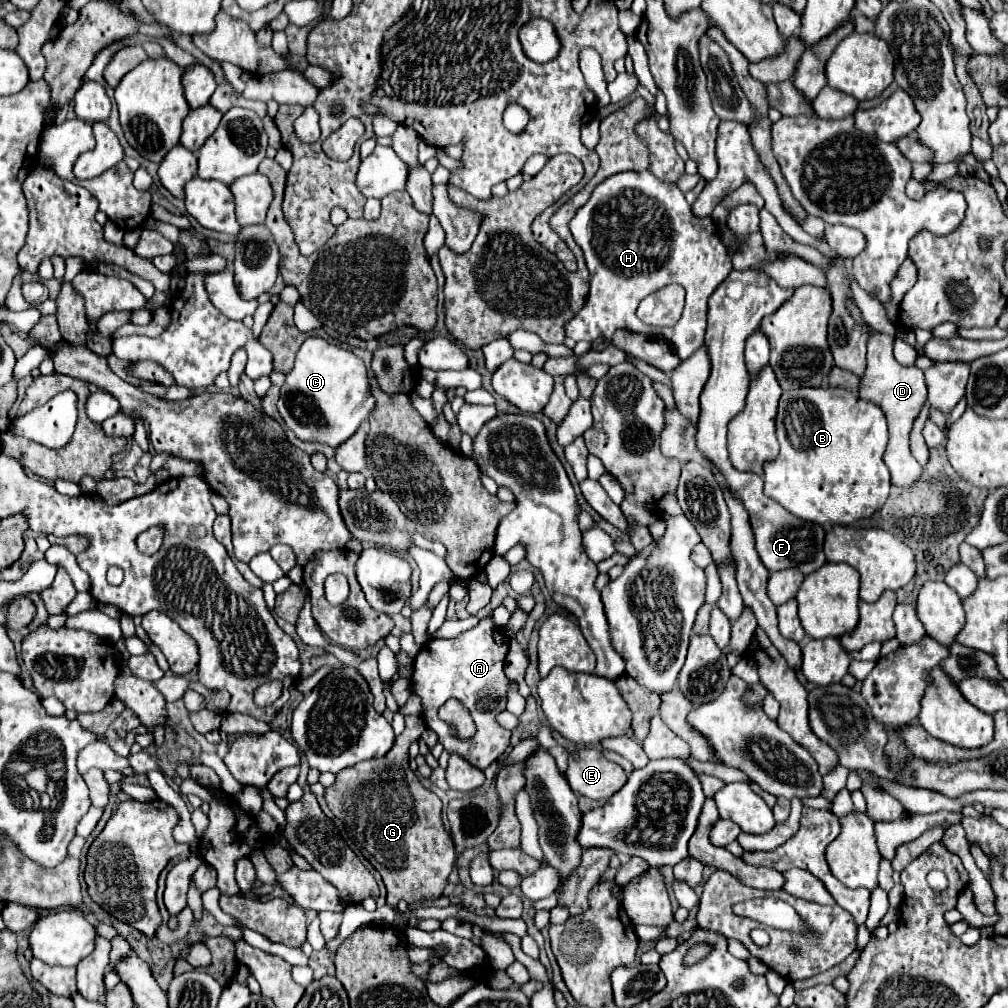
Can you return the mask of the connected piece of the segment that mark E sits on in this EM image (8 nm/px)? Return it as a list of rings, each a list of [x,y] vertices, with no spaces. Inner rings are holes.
[[[582,748],[568,756],[566,780],[570,788],[592,800],[608,800],[626,784],[624,770],[606,760],[596,748]]]

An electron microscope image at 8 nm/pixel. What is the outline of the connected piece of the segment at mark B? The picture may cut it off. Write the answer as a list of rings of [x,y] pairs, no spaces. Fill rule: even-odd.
[[[794,388],[792,392],[784,392],[780,396],[780,404],[778,404],[778,416],[776,416],[776,436],[780,442],[780,454],[776,456],[776,460],[770,460],[768,464],[764,464],[764,494],[770,496],[772,500],[776,500],[778,504],[782,504],[788,512],[792,512],[794,516],[806,520],[806,522],[816,522],[816,524],[852,524],[856,520],[862,518],[870,518],[876,510],[880,510],[888,498],[890,492],[890,472],[882,460],[886,442],[888,442],[888,432],[886,432],[886,420],[884,420],[884,412],[880,412],[880,408],[876,408],[876,404],[870,404],[868,400],[862,400],[856,392],[848,392],[844,388]]]

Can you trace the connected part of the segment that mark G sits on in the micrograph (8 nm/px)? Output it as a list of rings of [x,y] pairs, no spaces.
[[[406,716],[406,728],[396,736],[386,756],[344,768],[324,792],[330,812],[344,822],[354,846],[380,872],[388,890],[388,906],[396,910],[396,918],[402,916],[398,910],[402,900],[408,904],[436,900],[446,888],[456,862],[454,842],[442,822],[440,798],[426,790],[408,768],[408,746],[424,730],[424,722],[418,716]]]

